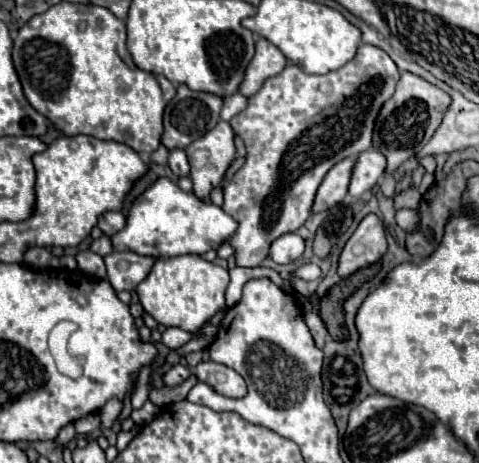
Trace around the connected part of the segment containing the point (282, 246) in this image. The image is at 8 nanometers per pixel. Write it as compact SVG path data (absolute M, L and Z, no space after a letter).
M291 232L291 234L283 234L279 236L273 244L271 244L271 258L277 264L289 264L297 258L303 256L305 250L305 242L299 234Z

